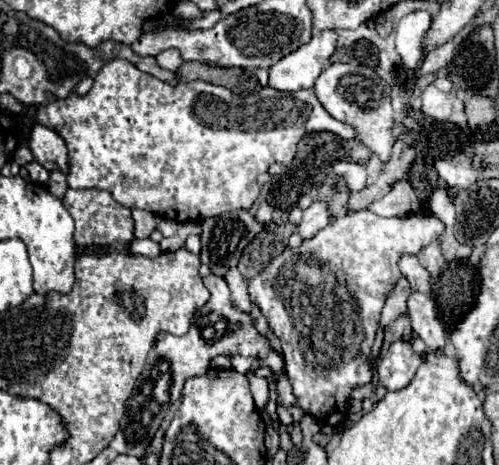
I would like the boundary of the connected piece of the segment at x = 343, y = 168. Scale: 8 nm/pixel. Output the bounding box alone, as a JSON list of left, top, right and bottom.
[333,162,367,190]

